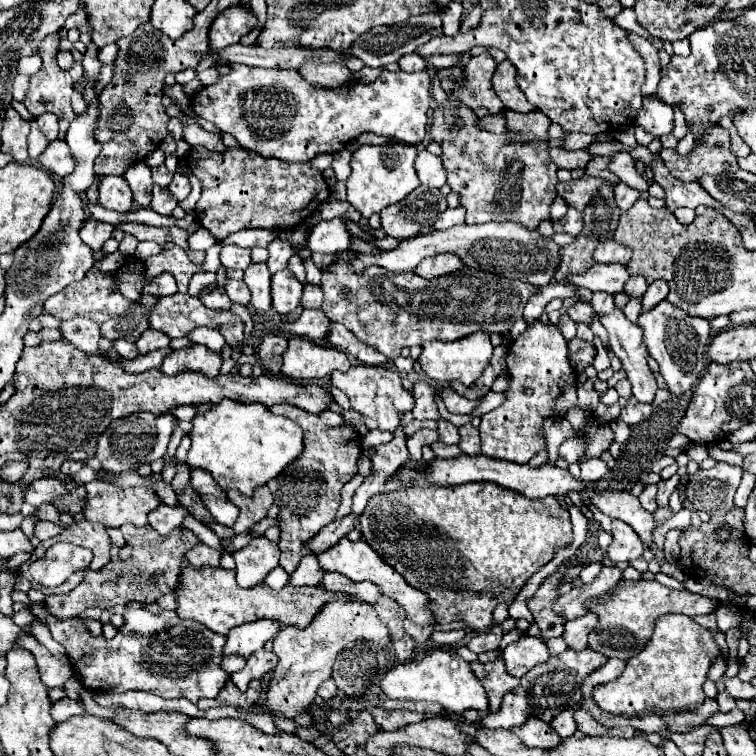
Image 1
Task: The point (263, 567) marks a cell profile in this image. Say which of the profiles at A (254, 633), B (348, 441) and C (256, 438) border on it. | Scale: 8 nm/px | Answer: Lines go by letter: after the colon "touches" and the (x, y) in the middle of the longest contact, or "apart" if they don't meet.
A: apart
B: touches (279, 554)
C: apart

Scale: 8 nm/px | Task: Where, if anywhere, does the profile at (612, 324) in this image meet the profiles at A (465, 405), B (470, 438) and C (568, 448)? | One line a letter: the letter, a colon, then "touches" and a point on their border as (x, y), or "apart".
A: apart
B: apart
C: apart

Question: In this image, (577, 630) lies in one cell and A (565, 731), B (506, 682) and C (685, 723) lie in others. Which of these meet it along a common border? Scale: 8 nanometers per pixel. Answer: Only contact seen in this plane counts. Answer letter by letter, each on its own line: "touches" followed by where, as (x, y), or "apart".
A: apart
B: apart
C: apart

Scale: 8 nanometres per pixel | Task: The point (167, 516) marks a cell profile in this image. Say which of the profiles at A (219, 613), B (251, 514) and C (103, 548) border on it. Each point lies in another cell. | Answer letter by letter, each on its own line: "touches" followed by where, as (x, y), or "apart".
A: apart
B: apart
C: apart

